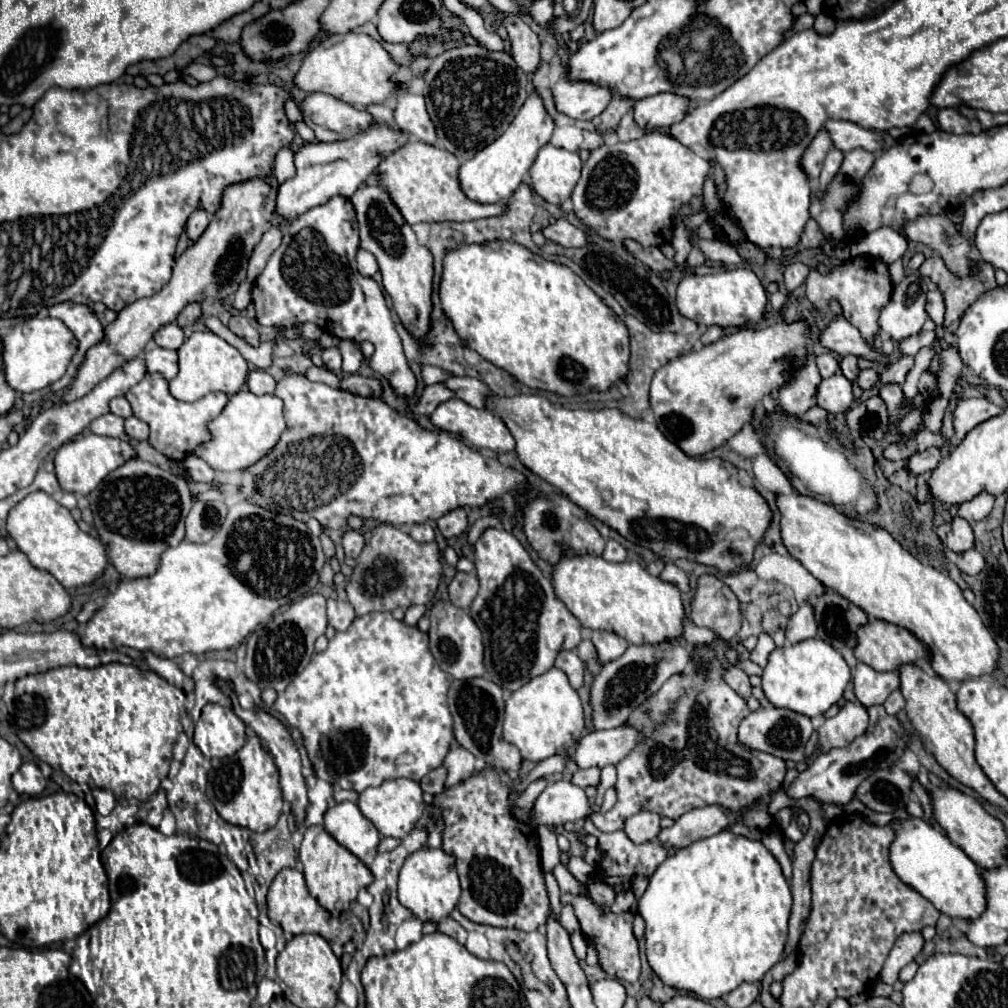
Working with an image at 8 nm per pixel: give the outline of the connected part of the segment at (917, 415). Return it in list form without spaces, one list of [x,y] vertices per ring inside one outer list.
[[[917,410],[917,412],[911,412],[909,416],[905,416],[905,420],[901,420],[897,432],[899,432],[899,434],[915,432],[915,430],[921,426],[921,416],[923,416],[923,412],[919,412],[919,410]]]

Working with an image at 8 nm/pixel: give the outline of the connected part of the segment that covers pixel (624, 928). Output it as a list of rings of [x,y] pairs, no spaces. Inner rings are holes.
[[[589,894],[571,898],[567,896],[565,902],[571,902],[575,908],[575,916],[581,924],[581,932],[587,940],[595,944],[595,950],[599,954],[599,968],[605,970],[613,978],[621,978],[627,982],[635,982],[641,974],[641,962],[639,962],[639,942],[633,934],[633,914],[623,912],[623,914],[613,914],[613,912],[603,912]]]

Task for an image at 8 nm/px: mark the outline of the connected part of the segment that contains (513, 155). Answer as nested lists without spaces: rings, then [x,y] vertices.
[[[531,92],[519,114],[515,116],[515,120],[505,130],[505,134],[499,136],[493,144],[489,144],[489,148],[483,148],[477,156],[467,160],[459,168],[459,182],[463,194],[479,204],[499,204],[507,200],[521,184],[527,170],[531,168],[539,148],[543,148],[549,142],[553,128],[555,126],[547,116],[541,98],[535,92]]]

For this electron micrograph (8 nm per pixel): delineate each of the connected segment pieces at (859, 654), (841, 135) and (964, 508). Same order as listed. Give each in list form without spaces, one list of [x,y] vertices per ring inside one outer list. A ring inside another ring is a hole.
[[[869,620],[857,630],[857,644],[853,648],[853,654],[859,662],[865,662],[871,668],[885,670],[885,672],[887,670],[897,670],[901,664],[917,662],[917,660],[929,656],[927,648],[909,630],[905,630],[901,626],[895,626],[891,622],[885,622],[885,620]]]
[[[827,120],[825,130],[829,132],[835,148],[841,148],[843,152],[849,152],[855,148],[863,148],[867,152],[881,152],[885,146],[885,140],[881,134],[867,130],[849,120]]]
[[[981,492],[977,494],[975,498],[971,498],[969,502],[963,502],[959,506],[959,512],[957,516],[969,520],[969,522],[977,522],[977,520],[983,520],[989,516],[991,508],[993,508],[993,502],[995,502],[995,496],[989,494],[989,492]]]

